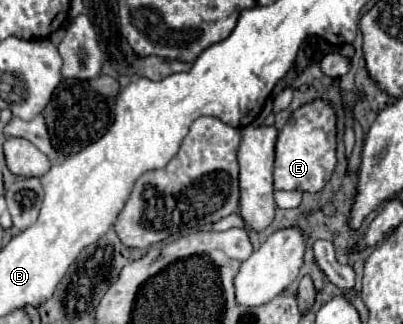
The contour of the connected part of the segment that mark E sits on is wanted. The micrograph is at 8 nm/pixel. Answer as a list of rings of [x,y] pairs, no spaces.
[[[317,98],[299,106],[277,136],[275,190],[319,192],[331,180],[337,166],[337,114],[329,100]]]

